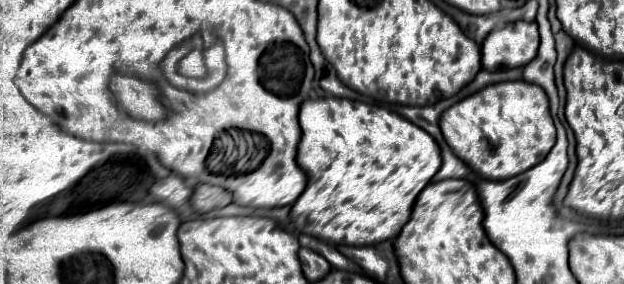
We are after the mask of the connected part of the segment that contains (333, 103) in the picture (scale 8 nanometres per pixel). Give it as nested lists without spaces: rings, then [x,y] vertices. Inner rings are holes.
[[[349,98],[305,100],[299,106],[299,126],[301,126],[301,140],[299,140],[299,146],[297,146],[297,158],[295,160],[297,160],[299,168],[307,174],[307,186],[305,186],[303,194],[291,206],[291,220],[299,226],[299,230],[303,234],[311,234],[313,238],[319,238],[319,240],[329,242],[329,244],[349,244],[349,246],[369,246],[369,244],[379,244],[383,240],[389,240],[391,236],[397,238],[397,234],[401,232],[401,228],[405,226],[405,222],[411,216],[411,208],[413,208],[415,198],[429,184],[429,180],[435,176],[435,172],[441,168],[441,154],[439,154],[437,142],[423,128],[415,126],[413,122],[407,122],[399,114],[389,112],[385,108],[379,108],[379,106],[373,106],[373,104],[359,102],[359,100],[349,100]]]

